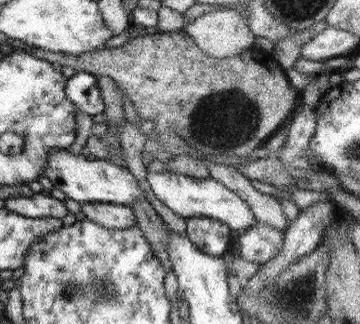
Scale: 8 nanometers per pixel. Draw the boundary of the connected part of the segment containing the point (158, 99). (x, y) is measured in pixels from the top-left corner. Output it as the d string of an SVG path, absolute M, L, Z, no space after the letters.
M184 29L175 33L160 31L153 35L144 34L129 39L121 47L101 48L77 56L52 53L47 49L29 45L23 45L22 51L49 61L52 65L72 67L77 72L91 73L98 79L109 77L117 84L122 96L133 103L142 120L154 121L153 131L156 133L174 131L188 145L209 155L244 157L277 134L300 103L301 92L295 90L289 83L287 71L283 71L275 59L269 60L269 55L265 55L263 51L245 51L239 56L215 58L199 49Z

